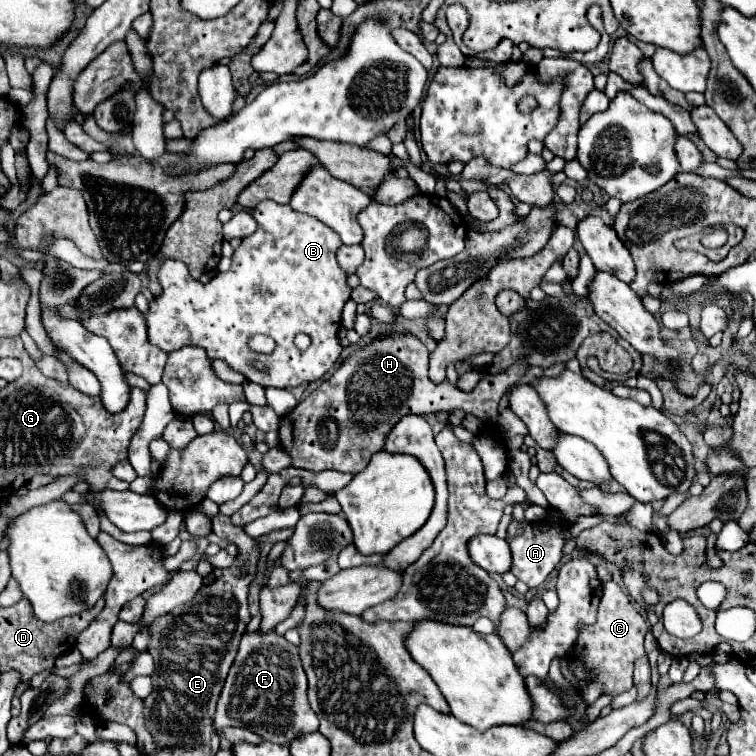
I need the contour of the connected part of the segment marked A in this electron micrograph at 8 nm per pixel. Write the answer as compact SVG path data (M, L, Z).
M526 527L526 531L510 543L512 549L512 573L524 581L530 589L542 585L550 571L562 559L564 537L556 531L536 531Z

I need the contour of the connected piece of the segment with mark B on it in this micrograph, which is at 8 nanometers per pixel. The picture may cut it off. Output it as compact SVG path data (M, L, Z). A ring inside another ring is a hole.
M262 201L262 203L258 203L258 205L254 207L252 217L258 221L256 233L252 233L252 235L248 235L246 239L242 239L242 245L240 245L240 247L234 251L234 255L232 255L232 267L230 267L226 273L216 273L216 277L214 277L210 283L202 285L200 281L192 279L190 273L188 273L188 269L186 269L186 265L184 265L182 261L172 261L172 259L170 259L170 261L164 261L164 263L162 263L162 269L160 269L158 275L160 275L160 285L162 285L164 291L162 291L160 297L156 297L156 299L150 303L150 311L146 313L146 325L148 325L150 343L158 345L158 347L160 347L162 351L166 351L166 353L170 353L170 351L174 351L174 349L180 349L180 347L184 347L184 345L204 347L210 359L224 359L232 369L244 373L248 381L258 383L258 385L262 385L262 387L278 387L278 389L284 389L284 387L296 387L296 385L302 385L302 383L318 381L318 379L322 379L322 377L332 369L332 365L336 363L336 359L340 357L340 351L342 351L336 333L340 331L342 307L344 307L344 303L350 299L350 291L352 291L352 289L346 285L346 273L344 273L344 271L340 269L340 265L336 263L336 249L342 245L342 241L340 241L338 233L336 233L334 229L328 229L328 225L324 225L320 219L314 219L314 217L304 215L304 213L296 213L290 205L278 205L278 203L274 203L274 201ZM256 333L270 335L270 337L276 341L276 349L274 349L270 355L260 355L260 353L254 353L254 351L248 349L246 341L248 341L250 335L256 335ZM298 333L306 333L306 335L312 339L312 343L310 343L310 347L308 347L306 351L298 351L296 345L294 345L294 337L296 337ZM254 361L266 363L270 371L268 371L268 373L258 371L256 367L252 367Z

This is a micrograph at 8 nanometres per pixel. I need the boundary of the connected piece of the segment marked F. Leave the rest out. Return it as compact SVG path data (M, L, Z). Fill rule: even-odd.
M244 633L238 655L230 667L226 683L216 703L212 727L220 731L226 725L246 727L264 741L288 745L294 737L318 731L318 717L312 713L306 697L306 675L298 649L284 637L270 633Z

